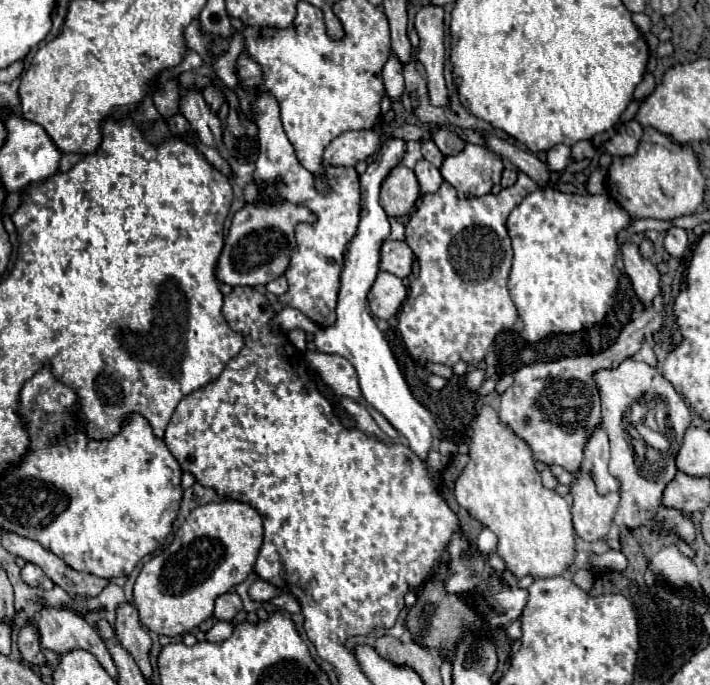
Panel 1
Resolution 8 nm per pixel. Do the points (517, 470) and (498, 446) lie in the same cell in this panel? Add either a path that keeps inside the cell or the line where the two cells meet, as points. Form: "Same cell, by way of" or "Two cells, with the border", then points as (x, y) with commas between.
Same cell, by way of (501, 462)

